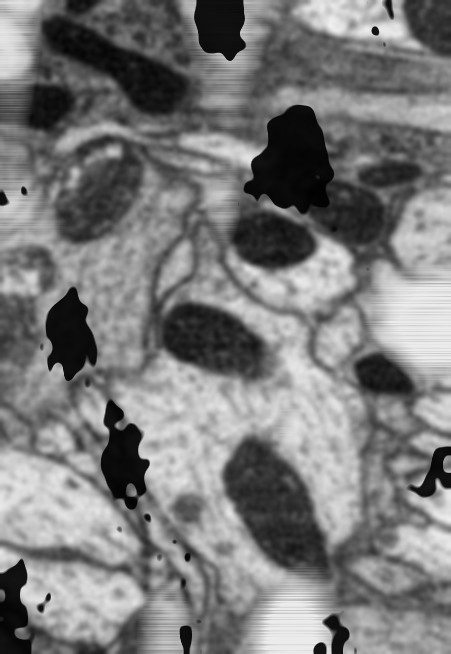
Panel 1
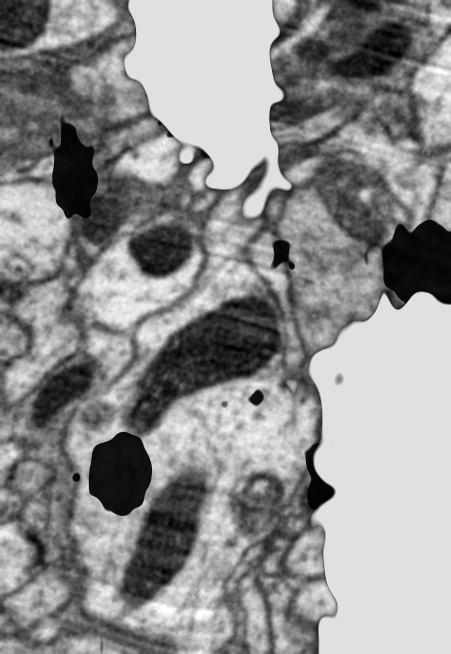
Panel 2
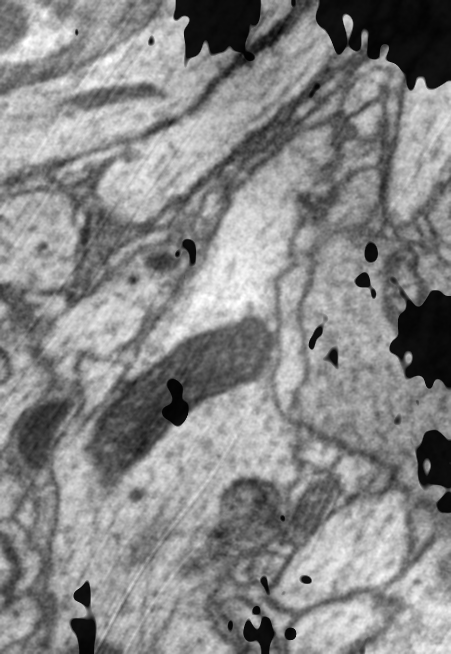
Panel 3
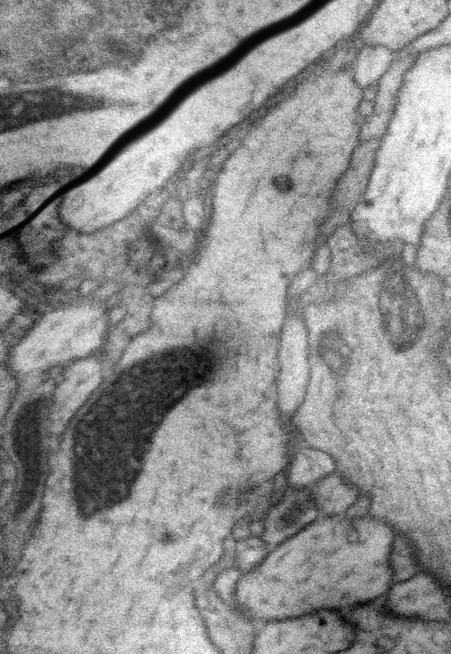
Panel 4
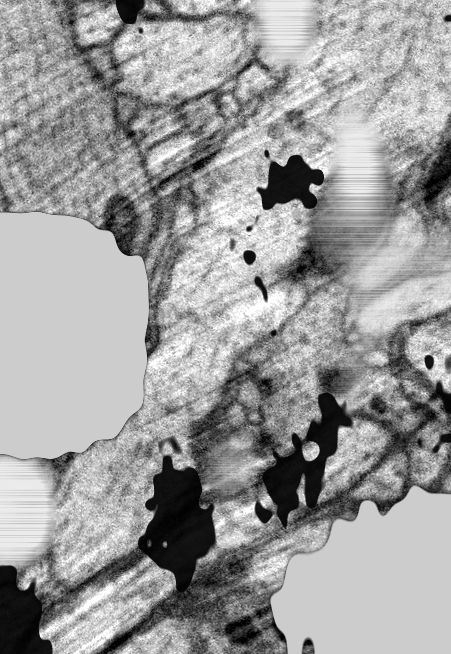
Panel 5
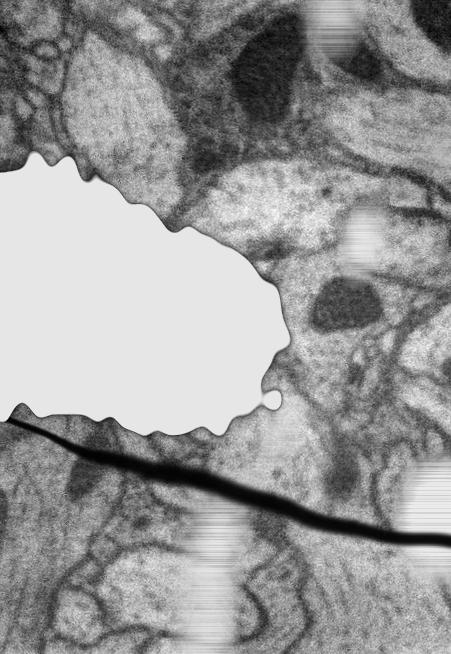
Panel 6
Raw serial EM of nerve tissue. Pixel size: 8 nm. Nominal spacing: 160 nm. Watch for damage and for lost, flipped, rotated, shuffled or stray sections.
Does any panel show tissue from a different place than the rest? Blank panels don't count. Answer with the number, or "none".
none

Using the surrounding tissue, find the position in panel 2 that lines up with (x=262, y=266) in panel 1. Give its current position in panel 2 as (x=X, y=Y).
(x=182, y=260)

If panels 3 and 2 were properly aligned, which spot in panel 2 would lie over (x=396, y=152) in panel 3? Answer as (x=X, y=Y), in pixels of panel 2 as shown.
(x=395, y=162)

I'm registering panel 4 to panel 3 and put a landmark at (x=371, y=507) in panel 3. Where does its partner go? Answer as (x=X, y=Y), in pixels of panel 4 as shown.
(x=369, y=507)

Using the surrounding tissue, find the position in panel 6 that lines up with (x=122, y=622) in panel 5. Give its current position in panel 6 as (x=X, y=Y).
(x=149, y=20)

